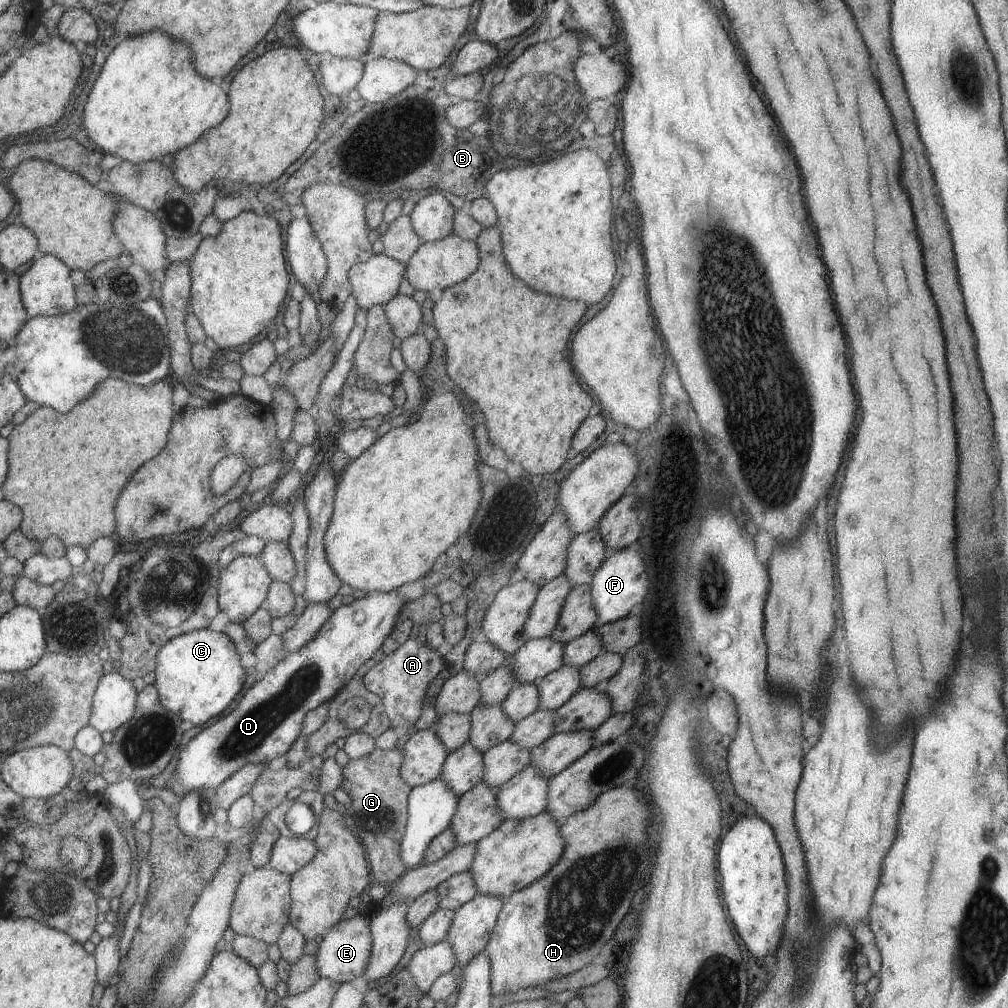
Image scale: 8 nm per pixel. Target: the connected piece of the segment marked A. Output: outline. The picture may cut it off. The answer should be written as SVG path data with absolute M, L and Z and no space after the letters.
M408 637L397 650L393 650L391 654L387 654L387 656L380 662L377 662L375 666L371 666L371 669L363 676L362 682L368 692L375 694L381 700L390 726L401 734L411 728L419 718L425 690L427 690L429 682L431 682L443 668L445 668L445 662L443 662L443 658L436 652L435 648L431 648L427 642L422 641L419 637Z

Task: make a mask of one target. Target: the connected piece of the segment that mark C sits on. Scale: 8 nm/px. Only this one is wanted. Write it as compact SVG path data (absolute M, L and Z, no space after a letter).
M208 628L165 642L155 656L153 670L153 686L159 704L195 727L225 710L243 688L246 678L233 642L222 632L212 632Z

